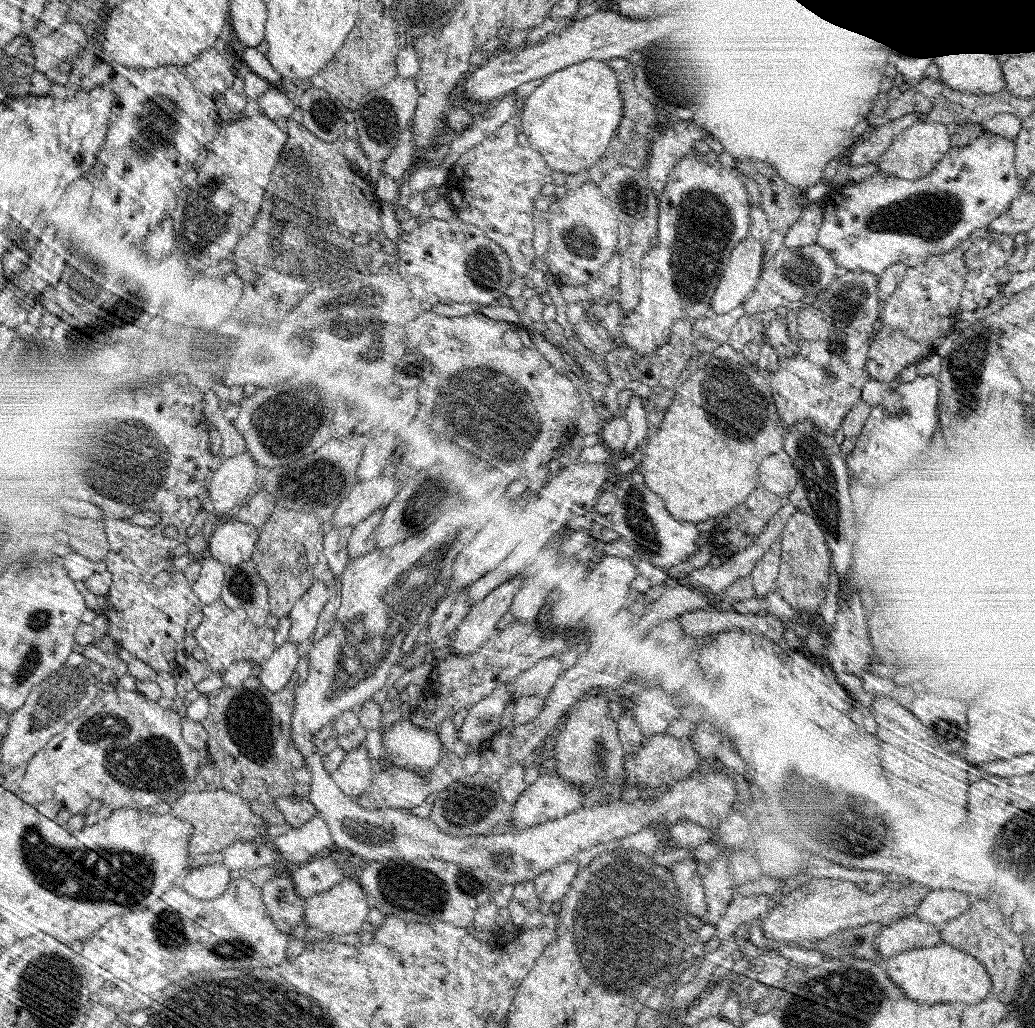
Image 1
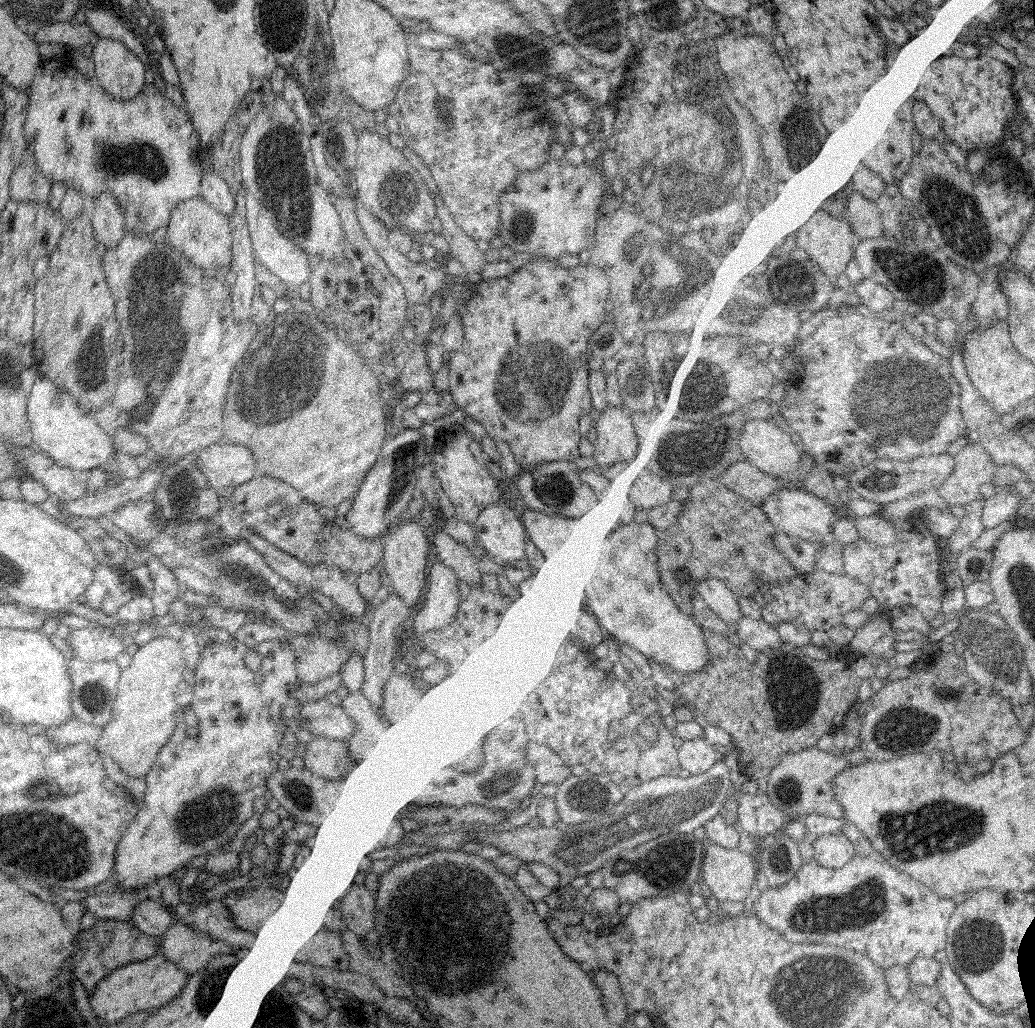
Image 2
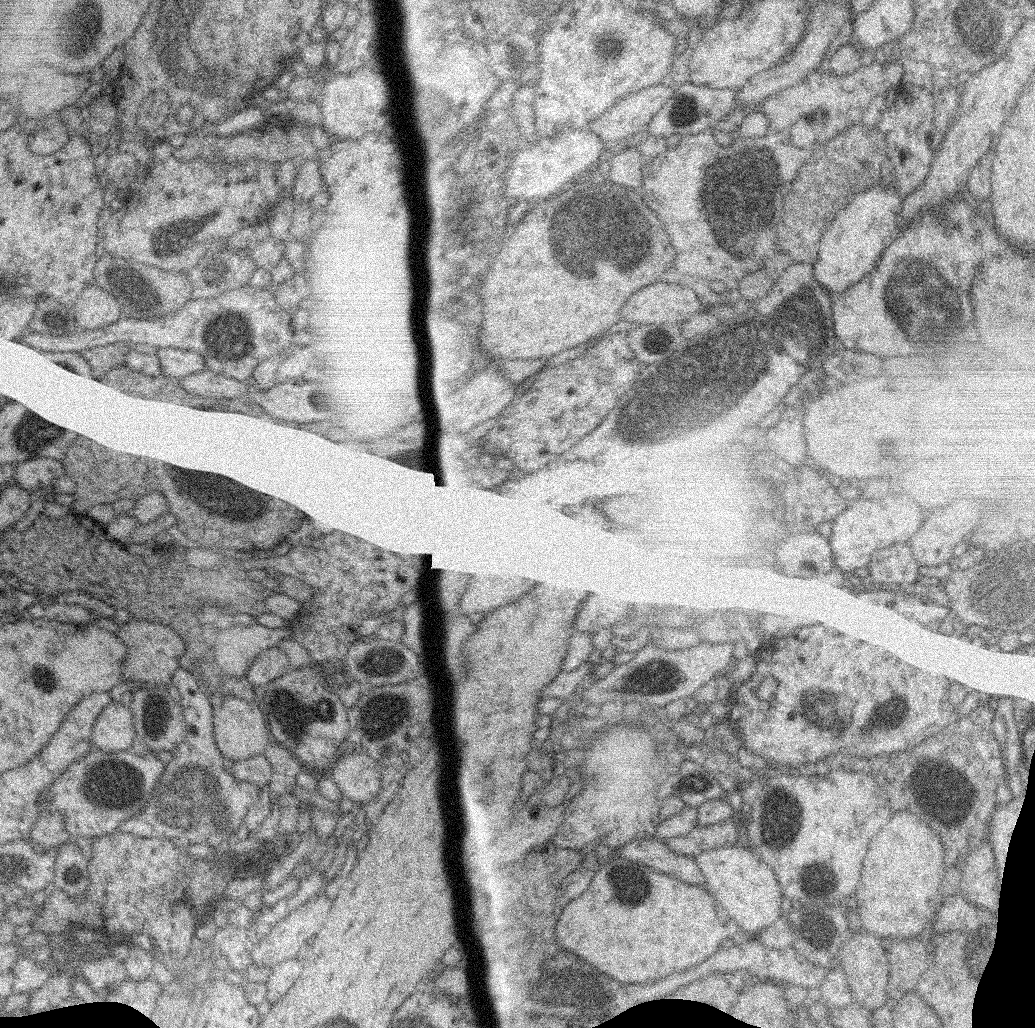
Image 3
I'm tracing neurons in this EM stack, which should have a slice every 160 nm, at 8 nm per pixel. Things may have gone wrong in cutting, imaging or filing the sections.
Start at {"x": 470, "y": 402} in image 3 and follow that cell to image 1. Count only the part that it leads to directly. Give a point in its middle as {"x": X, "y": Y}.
{"x": 602, "y": 597}

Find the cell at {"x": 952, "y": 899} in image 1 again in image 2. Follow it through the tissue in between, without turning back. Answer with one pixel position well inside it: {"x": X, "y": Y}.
{"x": 152, "y": 918}

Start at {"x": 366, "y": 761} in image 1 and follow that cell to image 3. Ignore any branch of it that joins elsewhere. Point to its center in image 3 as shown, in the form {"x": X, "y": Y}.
{"x": 237, "y": 646}

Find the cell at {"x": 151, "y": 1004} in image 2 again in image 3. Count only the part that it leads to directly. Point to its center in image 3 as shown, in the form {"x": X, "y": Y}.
{"x": 744, "y": 888}

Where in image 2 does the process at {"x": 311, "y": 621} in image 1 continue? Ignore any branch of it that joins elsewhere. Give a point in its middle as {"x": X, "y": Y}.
{"x": 717, "y": 596}

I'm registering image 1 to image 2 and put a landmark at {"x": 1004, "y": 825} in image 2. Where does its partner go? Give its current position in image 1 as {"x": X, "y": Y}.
{"x": 24, "y": 872}

